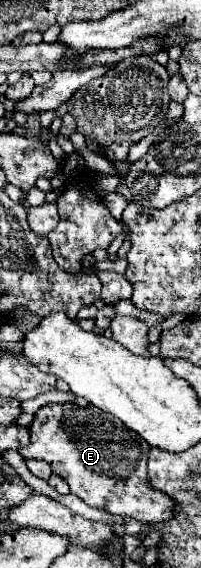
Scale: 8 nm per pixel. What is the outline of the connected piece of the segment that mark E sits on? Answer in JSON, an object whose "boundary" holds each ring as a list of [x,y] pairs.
{"boundary":[[[81,401],[45,405],[37,411],[29,431],[31,443],[21,447],[19,453],[25,459],[47,461],[53,473],[69,483],[71,493],[81,497],[89,507],[103,509],[111,515],[133,517],[141,523],[171,521],[177,513],[177,503],[169,495],[145,483],[147,453],[151,447],[113,415]]]}

